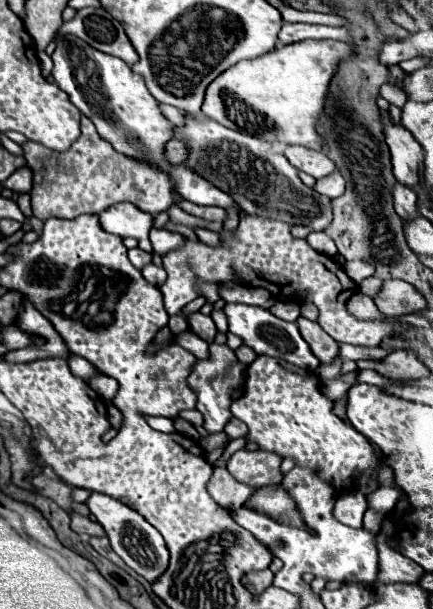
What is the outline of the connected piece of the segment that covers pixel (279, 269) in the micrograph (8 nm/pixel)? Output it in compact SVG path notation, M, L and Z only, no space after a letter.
M240 211L240 225L236 231L222 229L220 243L216 247L204 245L202 241L186 239L182 249L166 253L162 257L162 267L168 273L166 283L160 287L164 295L164 305L168 315L178 315L180 309L200 297L198 281L206 283L228 283L240 281L248 287L264 287L278 301L298 301L300 295L306 295L310 303L318 307L318 325L338 343L350 345L368 345L378 347L384 339L406 337L406 329L398 319L356 319L348 313L346 303L352 293L358 291L358 285L346 275L344 267L324 253L314 251L304 239L290 235L290 225L284 221L274 221L270 217L252 217L246 211Z

